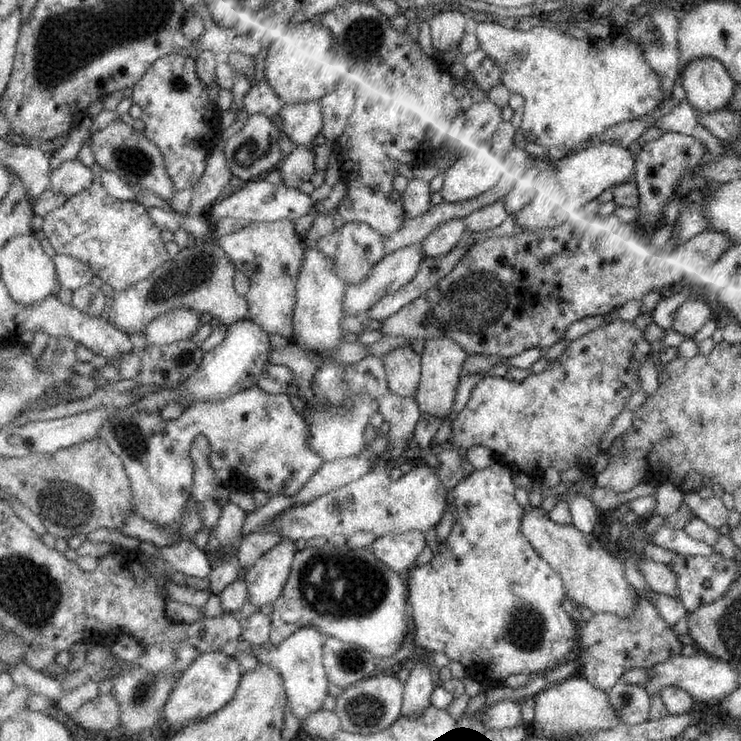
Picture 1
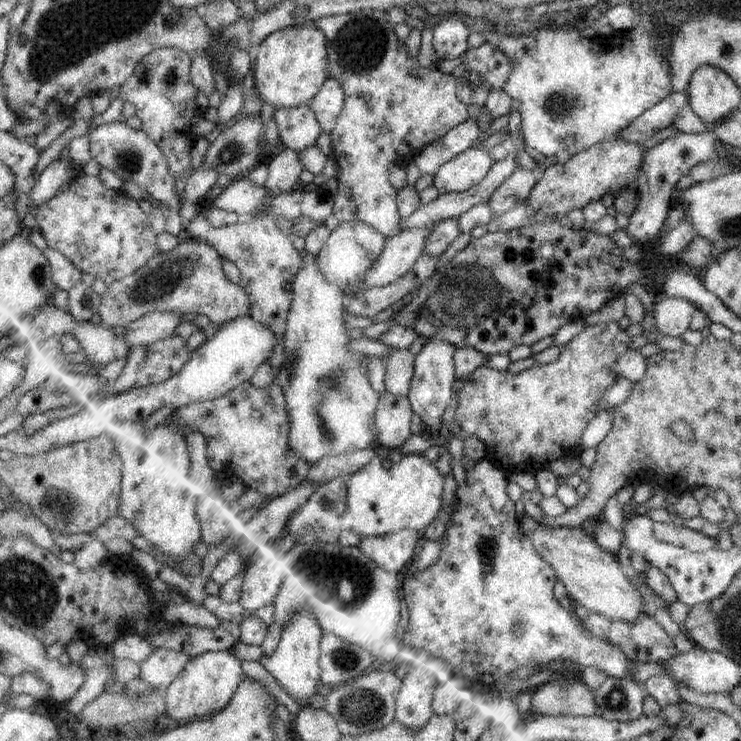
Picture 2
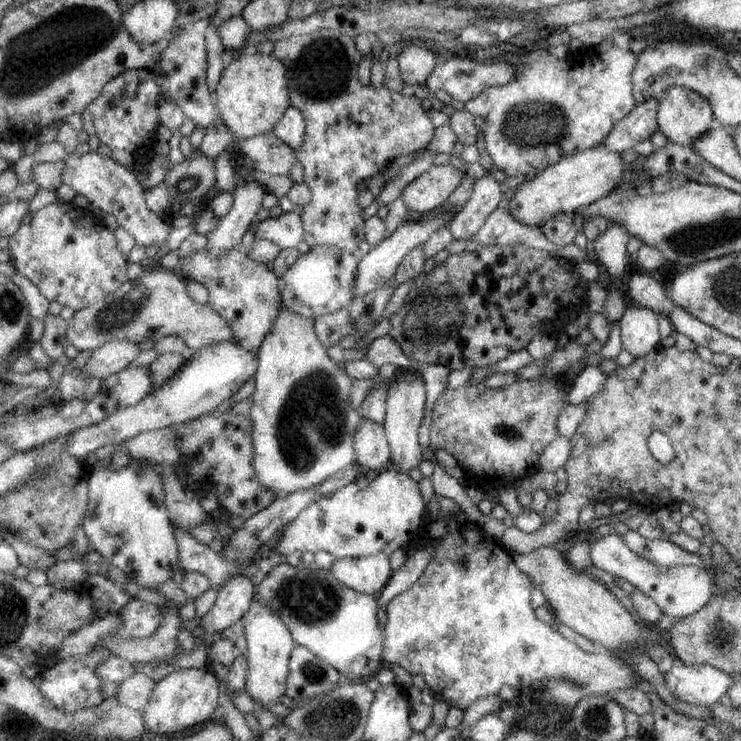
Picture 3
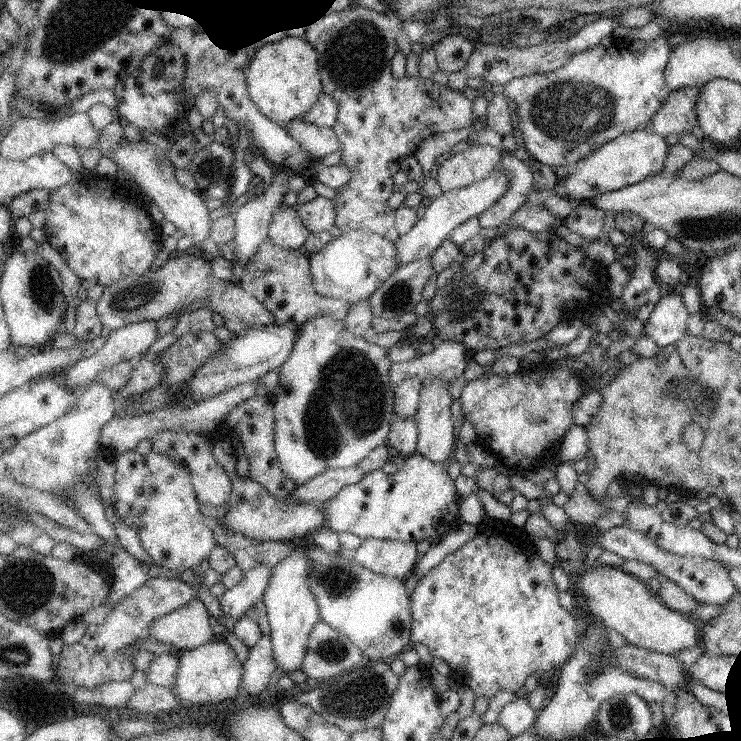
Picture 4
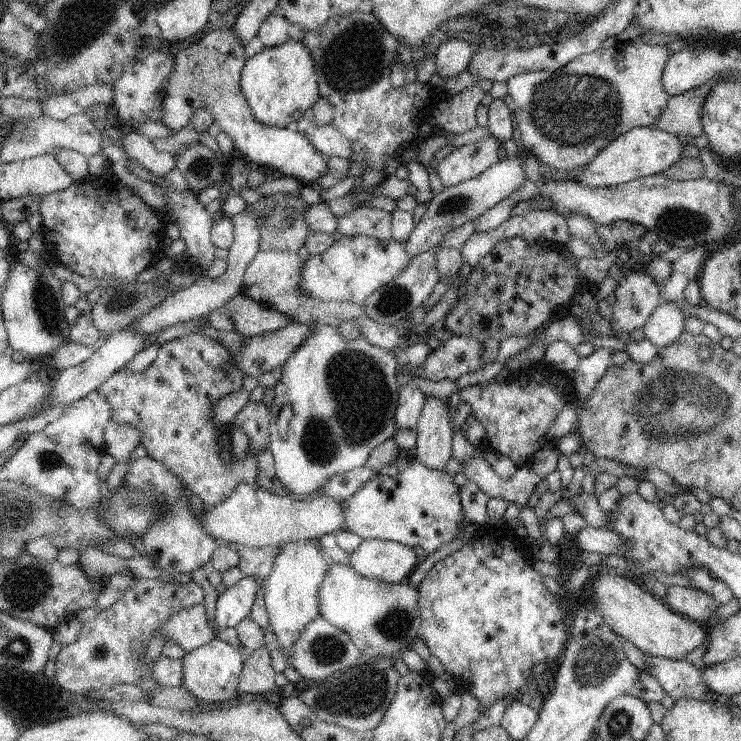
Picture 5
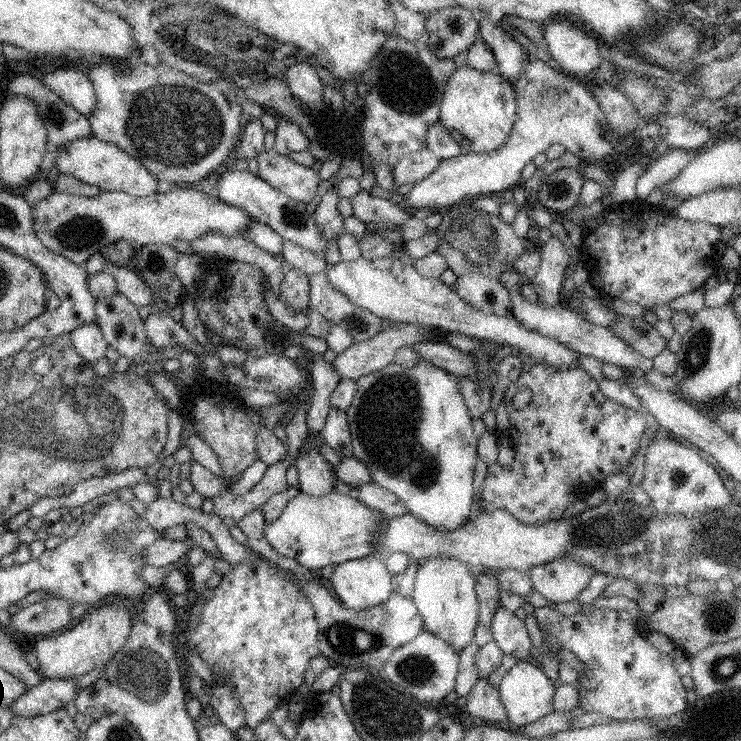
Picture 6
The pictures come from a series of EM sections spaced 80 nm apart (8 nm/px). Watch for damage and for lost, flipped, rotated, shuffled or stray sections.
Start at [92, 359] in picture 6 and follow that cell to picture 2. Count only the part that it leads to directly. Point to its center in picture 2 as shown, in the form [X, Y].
[671, 317]

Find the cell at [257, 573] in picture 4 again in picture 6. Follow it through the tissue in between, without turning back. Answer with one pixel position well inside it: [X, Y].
[507, 631]

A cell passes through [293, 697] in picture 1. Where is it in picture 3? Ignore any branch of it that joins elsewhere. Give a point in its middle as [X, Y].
[271, 644]

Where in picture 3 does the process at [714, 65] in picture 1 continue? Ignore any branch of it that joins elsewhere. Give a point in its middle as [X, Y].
[684, 116]

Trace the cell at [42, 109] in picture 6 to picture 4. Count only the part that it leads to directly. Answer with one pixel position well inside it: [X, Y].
[679, 114]

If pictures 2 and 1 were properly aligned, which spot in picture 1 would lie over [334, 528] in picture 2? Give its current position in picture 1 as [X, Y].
[341, 532]

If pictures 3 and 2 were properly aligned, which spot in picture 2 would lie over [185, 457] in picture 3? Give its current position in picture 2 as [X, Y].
[211, 433]

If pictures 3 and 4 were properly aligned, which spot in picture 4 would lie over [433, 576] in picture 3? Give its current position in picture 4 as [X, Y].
[459, 560]

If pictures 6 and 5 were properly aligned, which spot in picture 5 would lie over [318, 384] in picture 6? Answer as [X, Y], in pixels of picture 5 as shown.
[430, 365]

